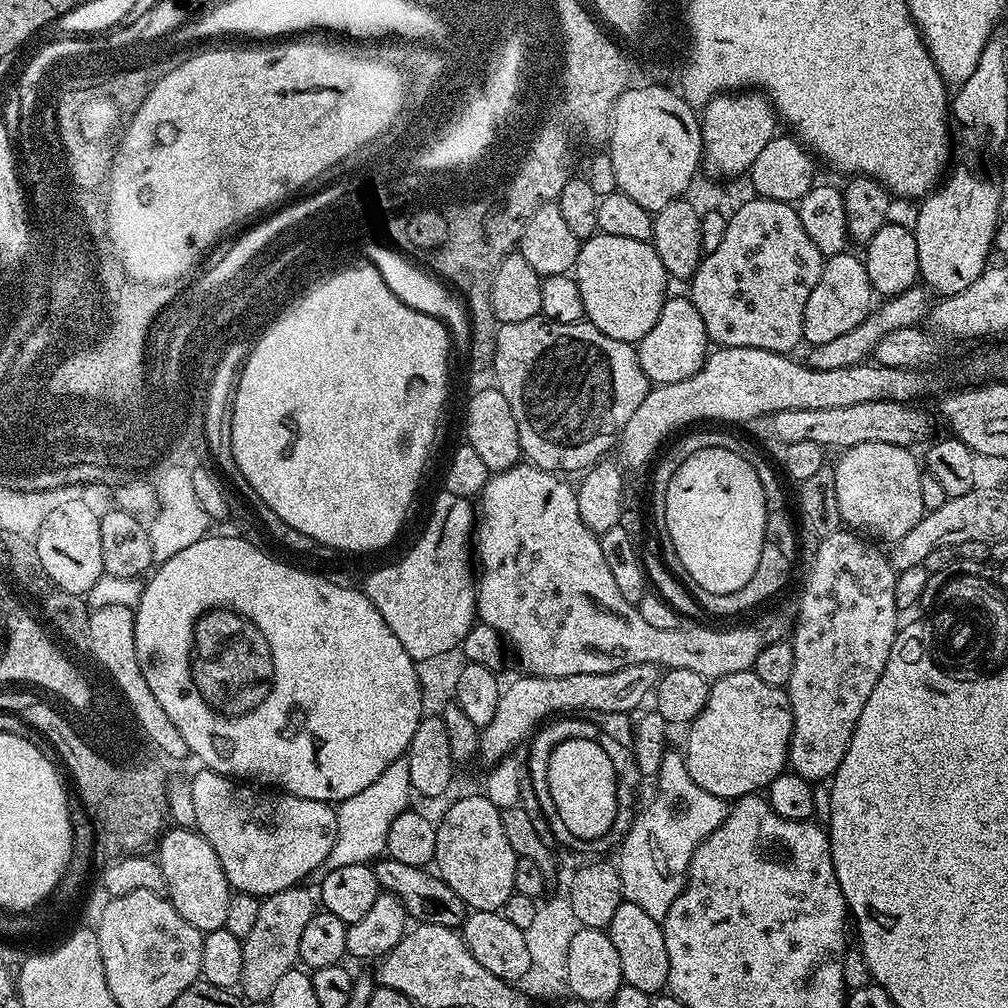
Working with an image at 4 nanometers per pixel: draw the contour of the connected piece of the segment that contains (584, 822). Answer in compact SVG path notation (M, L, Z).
M586 737L562 741L556 757L546 764L551 811L558 813L563 825L581 842L607 837L615 820L618 765L599 742L599 739Z

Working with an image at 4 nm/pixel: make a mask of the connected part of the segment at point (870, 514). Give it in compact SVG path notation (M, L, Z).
M866 442L853 448L843 449L840 461L834 464L836 477L834 486L838 494L838 510L841 521L861 533L873 532L880 540L895 542L901 540L924 517L922 506L922 468L916 465L916 460L911 456L909 449L902 444L887 444L886 442Z

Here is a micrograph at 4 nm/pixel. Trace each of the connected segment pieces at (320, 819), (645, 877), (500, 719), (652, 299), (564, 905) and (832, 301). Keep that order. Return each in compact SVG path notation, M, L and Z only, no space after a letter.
M203 766L199 767L198 770L199 771L189 779L193 797L196 828L200 835L207 838L207 841L214 847L214 852L218 854L218 860L222 864L223 873L226 874L228 885L233 891L250 893L251 896L263 898L272 893L277 893L278 890L284 890L299 885L303 881L301 879L304 876L308 875L316 868L319 869L323 865L326 855L329 854L334 844L334 838L337 837L337 814L335 807L331 803L323 800L298 798L297 795L282 793L278 790L261 790L251 785L237 782L229 776L219 775L216 771L210 771L209 768Z
M665 751L654 783L660 793L636 812L628 832L619 841L618 871L623 899L662 922L674 904L674 898L682 894L694 850L722 826L730 804L692 781L679 751Z
M654 664L622 666L606 674L570 674L569 676L521 675L521 680L505 687L494 710L494 718L483 725L479 733L479 751L485 765L491 766L503 760L537 731L541 722L553 714L576 714L585 708L585 713L622 711L629 714L637 711L644 699L653 695L656 683L660 681L661 669Z
M603 234L591 236L581 243L574 275L578 290L582 294L582 306L587 323L602 330L602 334L610 338L618 338L630 345L635 345L646 334L650 334L650 326L658 322L658 314L662 310L666 293L669 291L668 284L670 285L668 272L662 266L658 254L652 249L649 241Z
M560 894L543 899L536 908L533 923L524 932L526 946L530 955L530 968L523 974L518 986L533 999L546 1000L552 996L562 995L567 991L567 959L570 941L581 928L577 915L567 895Z
M845 250L825 259L822 266L822 276L810 290L810 298L806 298L804 311L803 339L809 345L830 342L846 334L846 330L854 330L868 317L874 308L874 293L870 274L866 274L866 266L859 255L851 256L851 251Z

